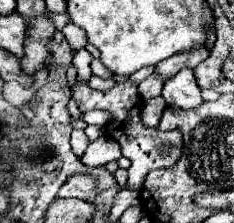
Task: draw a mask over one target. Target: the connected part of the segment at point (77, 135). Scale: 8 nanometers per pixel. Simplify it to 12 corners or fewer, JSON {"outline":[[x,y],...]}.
{"outline":[[74,130],[70,142],[78,158],[86,152],[90,140],[84,130]]}

